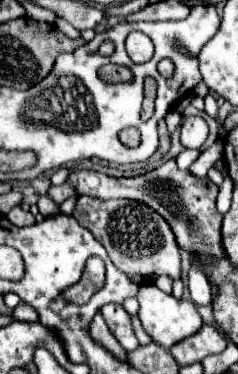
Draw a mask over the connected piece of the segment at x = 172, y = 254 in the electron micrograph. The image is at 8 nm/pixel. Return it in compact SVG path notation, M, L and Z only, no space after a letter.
M78 197L76 205L74 205L74 213L72 217L86 229L90 229L96 239L106 247L110 261L124 271L132 281L142 283L142 281L154 281L158 275L170 275L172 279L180 277L180 249L176 245L174 233L170 231L168 223L150 207L146 207L144 203L138 201L130 201L130 199L122 199L122 201L100 201L100 199L92 199L92 197Z

